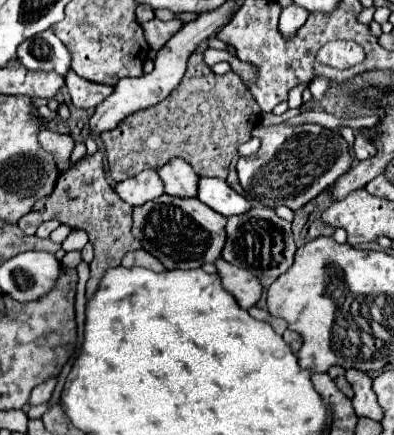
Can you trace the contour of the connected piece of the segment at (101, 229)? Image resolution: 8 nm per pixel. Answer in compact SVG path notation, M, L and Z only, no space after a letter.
M97 151L95 155L85 155L77 163L71 163L69 169L59 177L57 187L53 195L47 199L44 209L29 212L29 215L19 219L17 225L26 235L34 235L43 221L51 219L57 219L61 225L67 225L71 229L85 229L91 239L91 245L95 247L91 277L87 281L87 299L91 299L91 295L95 295L99 287L99 279L103 279L103 271L119 267L127 251L141 249L141 243L131 235L131 223L133 223L131 215L133 207L127 205L123 199L119 199L119 195L107 183L103 171L103 153Z

